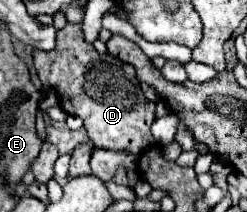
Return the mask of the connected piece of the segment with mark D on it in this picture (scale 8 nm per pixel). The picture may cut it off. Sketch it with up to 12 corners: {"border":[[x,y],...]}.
{"border":[[80,24],[34,50],[42,86],[96,148],[142,154],[156,106]]}

